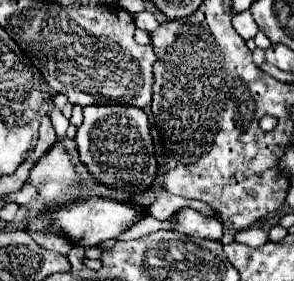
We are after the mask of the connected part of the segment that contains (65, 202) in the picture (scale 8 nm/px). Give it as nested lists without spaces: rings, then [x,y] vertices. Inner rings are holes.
[[[52,109],[50,119],[52,119],[58,139],[36,161],[36,165],[32,167],[30,177],[28,177],[28,183],[38,189],[38,195],[44,201],[44,209],[38,209],[36,213],[30,213],[24,219],[26,231],[34,231],[34,233],[42,233],[42,235],[58,235],[58,237],[64,237],[66,241],[70,241],[72,245],[82,245],[82,247],[92,247],[106,239],[120,237],[124,231],[128,231],[140,219],[142,213],[146,213],[146,207],[138,205],[136,201],[78,195],[86,189],[86,185],[78,177],[76,167],[70,163],[70,153],[66,151],[66,147],[62,143],[62,137],[66,135],[66,127],[70,125],[70,121],[58,109]],[[54,205],[56,205],[56,209],[52,209]]]

